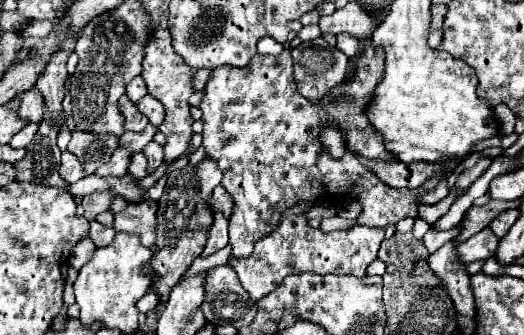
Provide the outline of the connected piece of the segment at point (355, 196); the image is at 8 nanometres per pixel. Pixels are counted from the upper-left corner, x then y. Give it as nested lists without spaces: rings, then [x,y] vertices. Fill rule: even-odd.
[[[371,44],[365,46],[355,58],[353,76],[333,86],[319,102],[311,102],[299,94],[291,76],[293,61],[288,49],[279,56],[255,54],[243,68],[217,66],[213,70],[199,108],[205,122],[203,148],[209,158],[217,160],[223,172],[221,184],[235,200],[229,218],[231,254],[251,254],[253,244],[275,230],[283,210],[297,202],[321,202],[329,206],[357,202],[363,208],[357,224],[373,228],[387,228],[401,218],[417,218],[419,196],[437,186],[437,174],[421,188],[411,190],[391,188],[375,172],[361,172],[359,158],[397,162],[367,118],[367,106],[383,78],[383,68],[385,50]],[[329,126],[345,136],[345,154],[339,160],[333,160],[319,140],[319,134]]]

